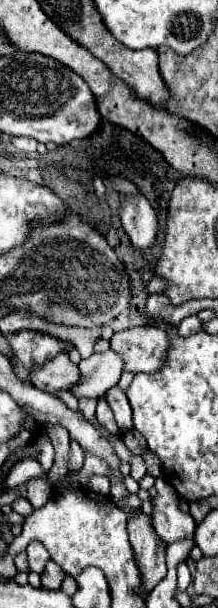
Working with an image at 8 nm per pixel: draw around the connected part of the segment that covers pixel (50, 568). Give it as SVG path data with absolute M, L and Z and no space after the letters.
M48 562L46 570L42 574L42 588L58 590L60 584L62 584L62 580L64 580L64 570L56 562Z

